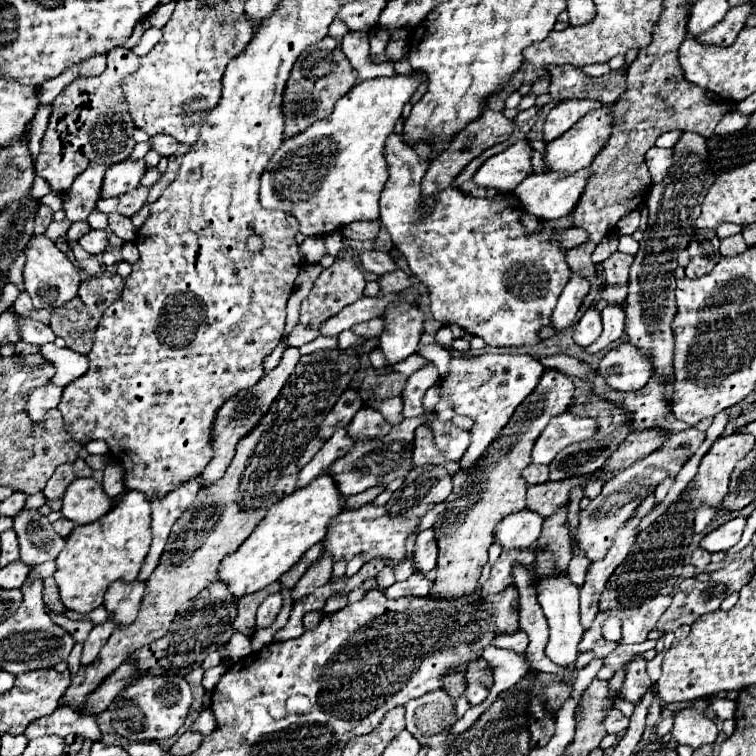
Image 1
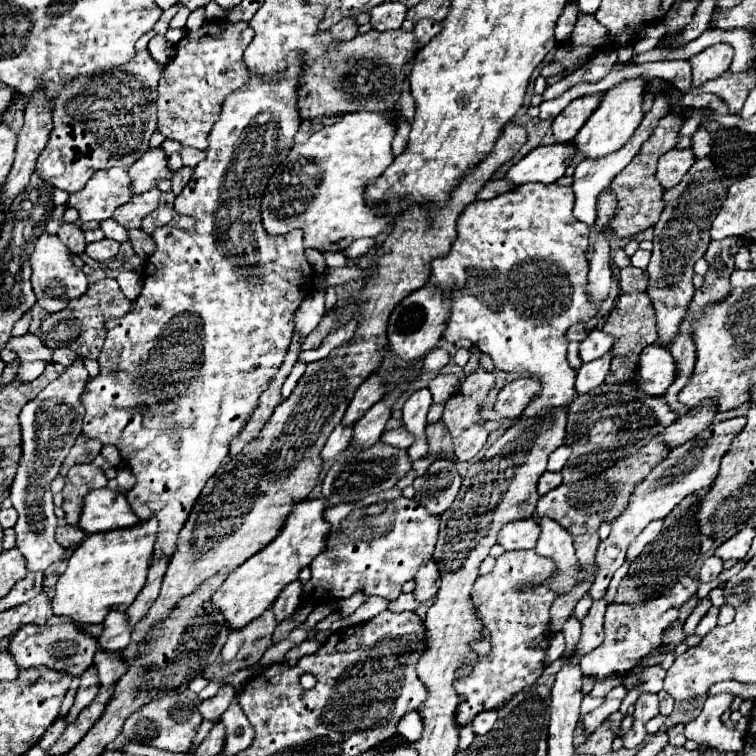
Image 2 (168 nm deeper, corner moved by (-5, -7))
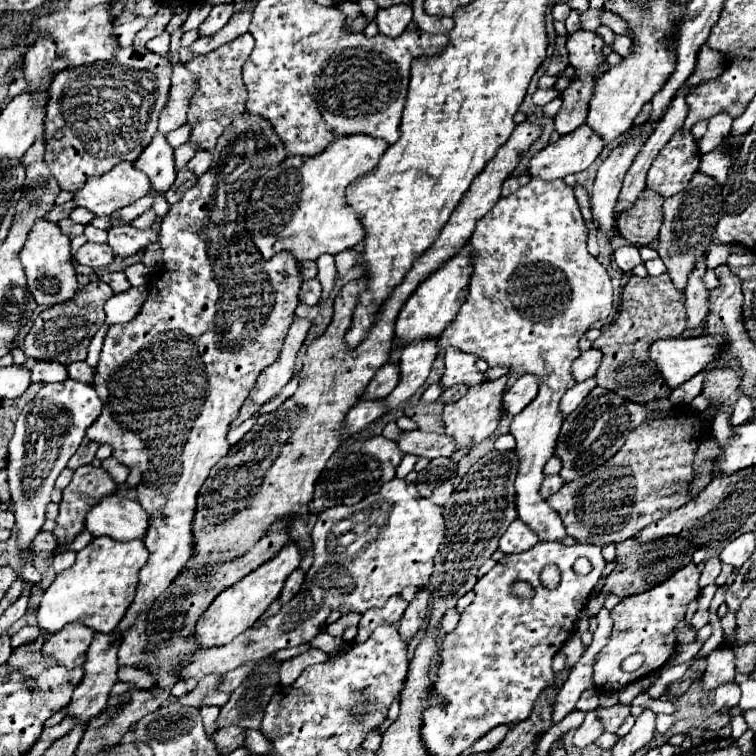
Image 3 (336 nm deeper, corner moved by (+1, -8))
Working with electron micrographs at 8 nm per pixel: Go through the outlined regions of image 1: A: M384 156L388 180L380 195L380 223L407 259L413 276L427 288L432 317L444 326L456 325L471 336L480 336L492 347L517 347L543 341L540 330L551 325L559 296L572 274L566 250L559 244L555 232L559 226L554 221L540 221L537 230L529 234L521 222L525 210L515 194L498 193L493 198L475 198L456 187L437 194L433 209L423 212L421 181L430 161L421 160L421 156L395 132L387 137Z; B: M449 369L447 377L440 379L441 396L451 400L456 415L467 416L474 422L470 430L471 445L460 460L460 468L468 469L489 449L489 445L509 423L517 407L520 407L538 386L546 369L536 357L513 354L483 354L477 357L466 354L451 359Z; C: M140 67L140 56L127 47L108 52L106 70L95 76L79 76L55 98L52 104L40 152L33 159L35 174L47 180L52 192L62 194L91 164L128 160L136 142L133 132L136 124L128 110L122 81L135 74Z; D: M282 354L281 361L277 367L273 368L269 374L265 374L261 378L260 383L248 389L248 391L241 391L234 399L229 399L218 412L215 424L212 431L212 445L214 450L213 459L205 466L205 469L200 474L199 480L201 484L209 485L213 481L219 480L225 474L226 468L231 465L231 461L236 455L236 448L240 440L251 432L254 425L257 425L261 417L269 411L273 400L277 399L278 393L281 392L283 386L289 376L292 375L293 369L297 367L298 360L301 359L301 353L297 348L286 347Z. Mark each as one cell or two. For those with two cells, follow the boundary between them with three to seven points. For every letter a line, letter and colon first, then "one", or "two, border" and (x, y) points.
A: one
B: one
C: one
D: one

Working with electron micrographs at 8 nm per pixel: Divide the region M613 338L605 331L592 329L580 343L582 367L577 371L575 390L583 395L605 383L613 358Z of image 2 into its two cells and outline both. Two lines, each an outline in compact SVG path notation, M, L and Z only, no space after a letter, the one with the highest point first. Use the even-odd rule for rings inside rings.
M597 328L592 329L579 345L580 359L584 363L589 363L593 359L602 358L602 355L612 350L612 346L613 338L609 334Z
M613 350L607 351L602 358L593 359L589 363L582 363L577 371L575 390L577 394L583 395L605 383L608 372L610 372Z

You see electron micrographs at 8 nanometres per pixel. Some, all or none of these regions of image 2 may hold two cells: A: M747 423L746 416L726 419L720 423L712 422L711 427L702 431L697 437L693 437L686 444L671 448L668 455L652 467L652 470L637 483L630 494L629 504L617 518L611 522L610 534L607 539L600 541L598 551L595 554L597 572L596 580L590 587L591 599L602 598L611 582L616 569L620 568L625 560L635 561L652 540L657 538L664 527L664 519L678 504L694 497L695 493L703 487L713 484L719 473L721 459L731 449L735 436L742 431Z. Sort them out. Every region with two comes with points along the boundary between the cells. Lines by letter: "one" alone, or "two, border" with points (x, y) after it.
A: two, border (663, 519), (654, 518), (639, 533), (627, 548), (626, 559)

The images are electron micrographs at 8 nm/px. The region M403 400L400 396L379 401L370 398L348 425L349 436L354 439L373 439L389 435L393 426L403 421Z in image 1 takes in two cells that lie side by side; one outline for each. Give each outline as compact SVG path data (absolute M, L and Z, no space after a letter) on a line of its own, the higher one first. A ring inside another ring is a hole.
M395 396L393 398L388 398L387 400L379 401L376 398L370 398L368 406L372 407L374 410L377 410L385 420L389 422L390 426L396 426L396 424L403 421L403 400L400 396Z
M363 405L348 425L349 436L354 439L373 439L389 435L392 426L377 410Z

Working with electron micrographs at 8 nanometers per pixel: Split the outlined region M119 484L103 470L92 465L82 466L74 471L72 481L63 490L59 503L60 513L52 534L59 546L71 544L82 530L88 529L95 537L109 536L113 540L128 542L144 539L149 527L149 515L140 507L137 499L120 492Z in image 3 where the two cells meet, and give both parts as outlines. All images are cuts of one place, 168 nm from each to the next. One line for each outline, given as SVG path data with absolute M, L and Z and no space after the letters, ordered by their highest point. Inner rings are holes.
M87 465L77 468L74 471L72 481L63 490L63 497L59 503L60 513L55 519L56 526L52 530L58 545L71 544L76 535L85 530L85 517L89 509L92 509L93 505L102 501L105 496L111 496L113 493L120 492L119 487L114 478L106 470L103 470L102 467L95 468L92 465Z
M123 492L113 493L89 509L85 529L95 537L109 536L128 542L144 539L149 527L149 515L137 499Z

